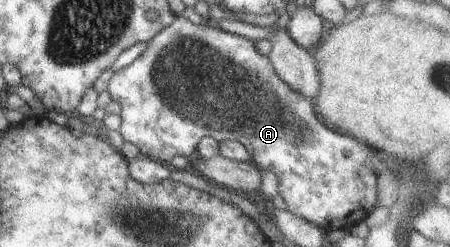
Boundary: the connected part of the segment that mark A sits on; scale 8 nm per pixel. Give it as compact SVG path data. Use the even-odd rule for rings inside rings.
M176 16L166 28L163 28L150 40L147 40L146 48L140 53L140 56L137 56L130 64L112 74L112 78L108 80L105 90L110 94L111 100L120 104L120 124L117 130L122 136L123 142L128 141L134 144L142 156L148 155L169 166L170 159L176 155L190 156L196 150L198 141L201 138L212 137L219 143L221 141L236 141L250 153L252 163L262 171L270 171L277 178L277 194L286 204L286 211L297 216L300 220L305 220L308 224L319 226L324 230L343 229L348 231L350 227L363 220L368 211L375 206L378 173L373 164L377 161L379 155L359 140L335 133L332 129L325 127L313 111L312 99L293 91L283 80L280 80L280 77L273 71L268 57L260 54L254 47L253 41L246 37L226 32L211 22L205 25L193 24L181 16Z

